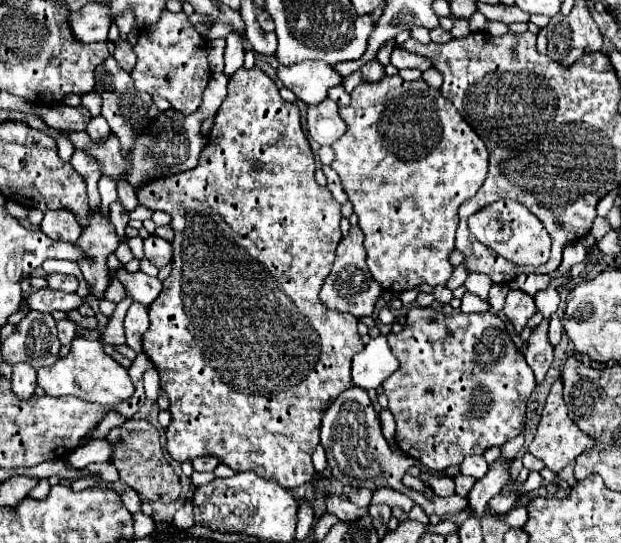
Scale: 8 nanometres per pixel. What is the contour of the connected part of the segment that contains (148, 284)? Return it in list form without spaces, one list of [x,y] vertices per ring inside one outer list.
[[[123,268],[117,272],[117,278],[123,282],[125,290],[129,296],[133,296],[137,302],[149,306],[159,294],[161,294],[161,282],[157,278],[151,278],[143,272],[135,272],[135,274],[129,274],[125,272]]]

